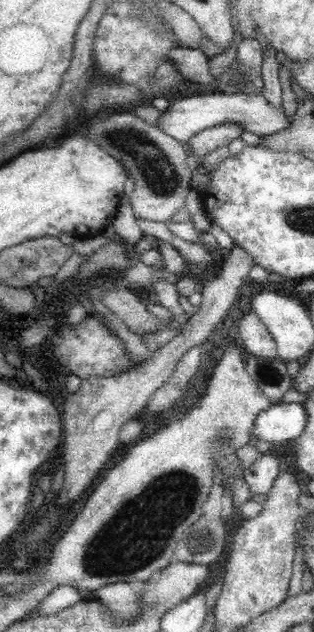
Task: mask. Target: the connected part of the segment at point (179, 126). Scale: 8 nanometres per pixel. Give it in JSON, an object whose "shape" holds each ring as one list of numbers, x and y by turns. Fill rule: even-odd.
{"shape":[[242,93,206,94,196,97,186,97,171,100,171,104,162,111,158,117,158,128,166,135,173,137,178,143,187,144,188,139,208,127,220,125,220,123,239,123,243,131,256,133,256,135,272,135,277,131,283,130,290,125,293,120,291,117,284,116,284,109,270,106,262,95,242,95]]}

